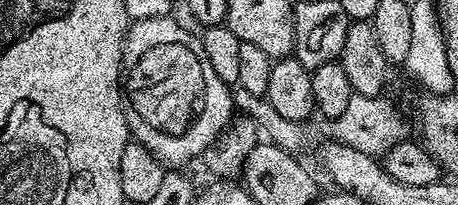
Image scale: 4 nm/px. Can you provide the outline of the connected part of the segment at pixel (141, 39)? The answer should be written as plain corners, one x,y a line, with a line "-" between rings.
156,16
151,19
140,19
129,24
126,33
126,44
122,50
122,65
136,65
138,59
142,59
140,55
146,53
148,49
152,49
154,45
162,45
162,43
178,43
184,49
192,51
196,57
196,63
200,67
200,75
194,75
194,83
196,81
204,81
204,109
194,107
194,109
182,109
182,115
188,115
188,121
180,121
178,127
168,127
168,151
158,151
160,153
159,160
167,168
178,169
183,165
181,163
190,163
197,155
205,156
217,144
219,135
223,129
229,127
235,118
234,99
230,96
232,91
231,84
220,81
220,77
216,77
215,70
212,69
211,62
208,61
208,53
204,53
204,45
201,38
197,34
193,35
186,27
181,27
173,17

